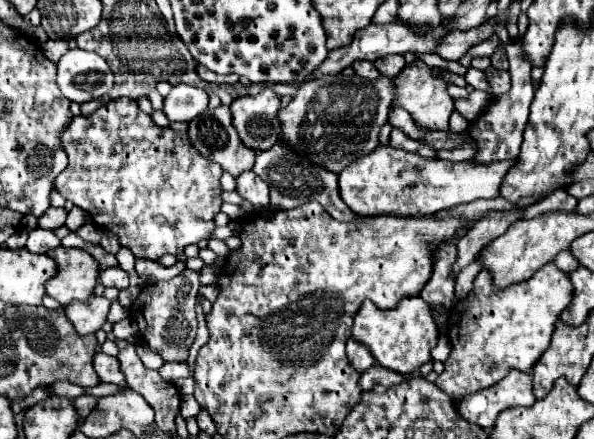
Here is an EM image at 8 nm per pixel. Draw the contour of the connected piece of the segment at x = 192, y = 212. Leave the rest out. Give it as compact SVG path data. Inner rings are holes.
M112 100L90 116L74 116L60 140L68 154L68 168L58 174L54 182L56 190L74 206L82 208L98 228L116 234L120 246L128 248L134 258L160 260L164 254L176 256L182 254L188 244L208 240L214 232L214 216L222 206L222 168L216 162L204 158L192 146L186 132L156 126L134 100Z

